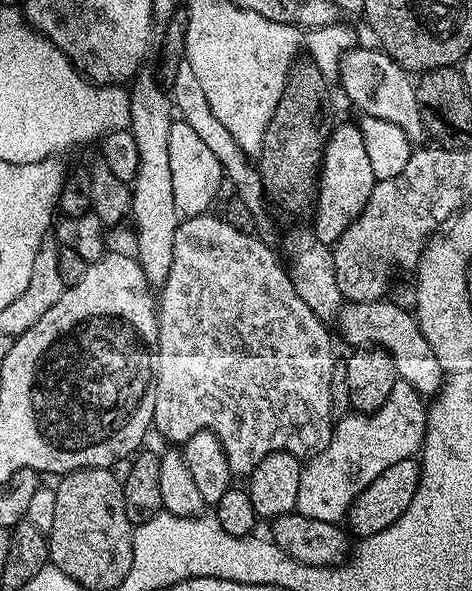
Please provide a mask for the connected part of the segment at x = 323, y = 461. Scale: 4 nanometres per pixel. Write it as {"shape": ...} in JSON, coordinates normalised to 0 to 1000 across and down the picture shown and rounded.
{"shape":[[[843,641],[814,684],[778,702],[737,701],[708,719],[697,755],[642,785],[625,866],[648,876],[718,887],[744,851],[824,788],[890,770],[905,726],[907,685],[867,646]]]}

